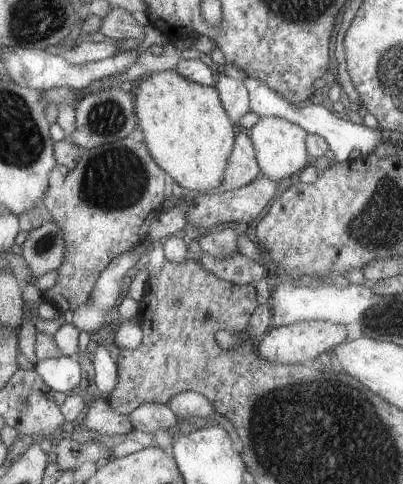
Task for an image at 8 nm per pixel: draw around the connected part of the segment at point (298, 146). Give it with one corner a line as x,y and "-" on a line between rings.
265,116
247,131
254,147
260,172
271,180
279,181
283,177
295,178
295,171
302,171
307,165
306,130
283,118

